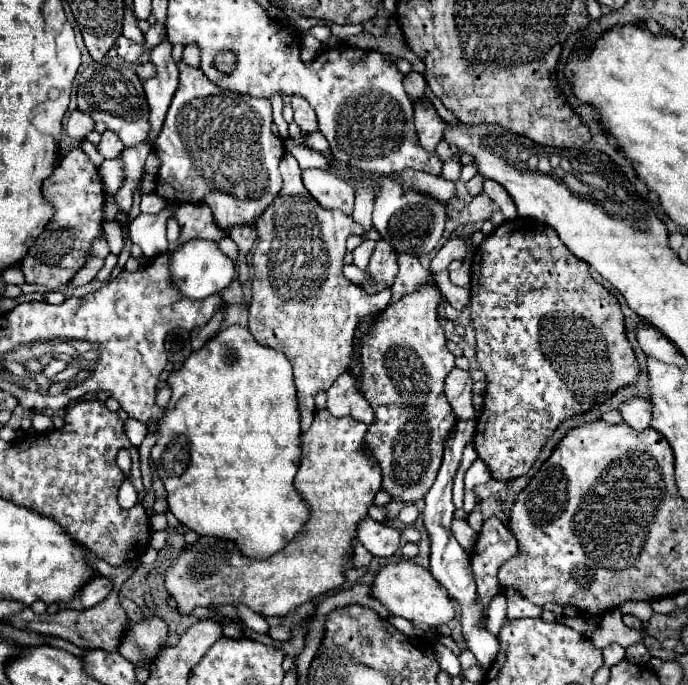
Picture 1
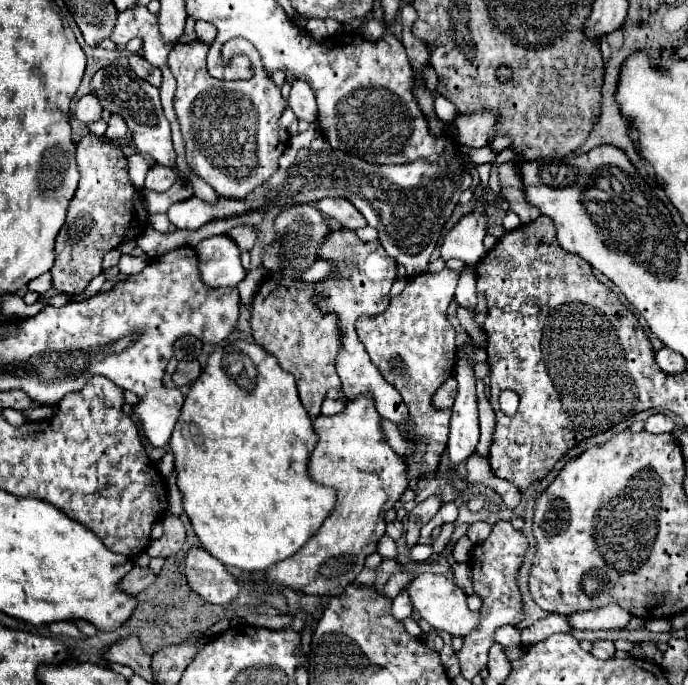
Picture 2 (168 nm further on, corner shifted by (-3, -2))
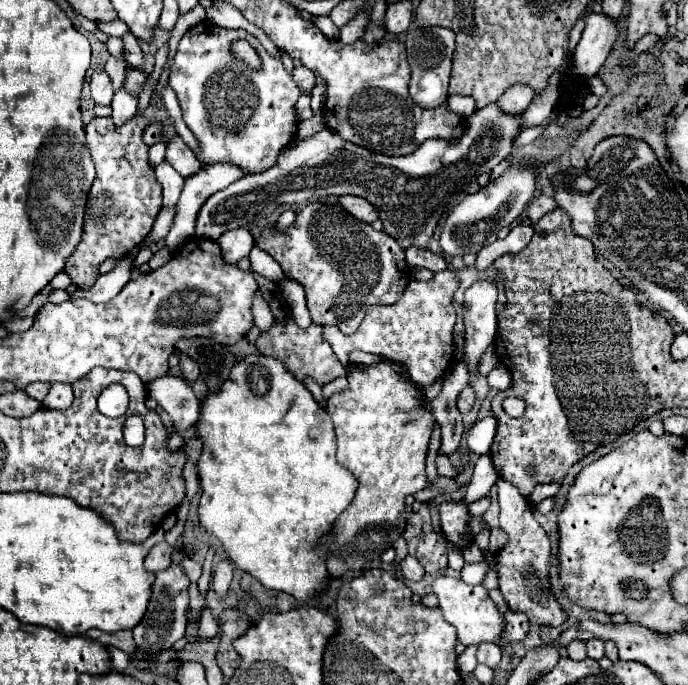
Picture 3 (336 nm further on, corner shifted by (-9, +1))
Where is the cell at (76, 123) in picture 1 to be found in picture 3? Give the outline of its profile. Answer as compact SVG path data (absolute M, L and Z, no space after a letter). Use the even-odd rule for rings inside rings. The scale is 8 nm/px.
M98 70L94 72L92 80L90 80L90 88L92 88L92 100L100 106L110 106L112 102L112 84L110 84L110 78L104 70Z

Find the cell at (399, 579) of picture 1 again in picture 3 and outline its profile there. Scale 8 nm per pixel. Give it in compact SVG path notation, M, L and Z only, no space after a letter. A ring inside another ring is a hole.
M436 576L432 584L432 592L438 598L438 608L442 610L444 620L456 628L458 640L464 646L478 644L478 642L496 642L496 644L500 642L504 622L484 586L468 586L460 578Z

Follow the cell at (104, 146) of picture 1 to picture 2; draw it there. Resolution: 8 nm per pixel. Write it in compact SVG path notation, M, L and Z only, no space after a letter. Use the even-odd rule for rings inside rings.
M112 115L110 121L108 121L106 137L108 137L108 139L114 139L114 141L122 141L122 139L126 137L126 131L128 131L128 127L126 127L124 119L122 119L120 115Z

